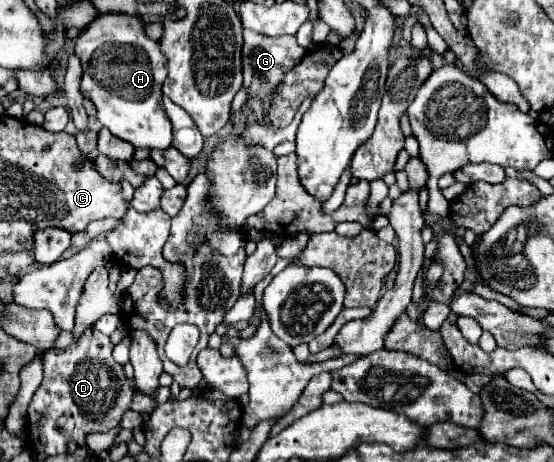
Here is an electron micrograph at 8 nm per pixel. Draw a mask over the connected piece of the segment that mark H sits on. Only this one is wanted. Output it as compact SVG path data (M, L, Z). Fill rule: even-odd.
M98 16L76 42L82 60L82 94L96 104L98 120L120 140L136 148L166 150L172 146L172 124L162 106L162 84L168 74L160 44L144 34L140 16Z

